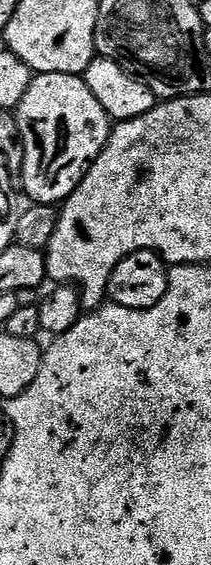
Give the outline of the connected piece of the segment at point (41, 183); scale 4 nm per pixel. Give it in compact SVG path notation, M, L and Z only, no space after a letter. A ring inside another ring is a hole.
M39 74L31 80L31 88L27 88L23 100L17 105L17 123L19 136L23 140L23 172L19 186L25 189L30 203L39 206L57 206L64 203L77 190L77 186L85 179L94 160L105 150L111 129L111 119L95 100L91 88L87 88L84 77L80 74Z

